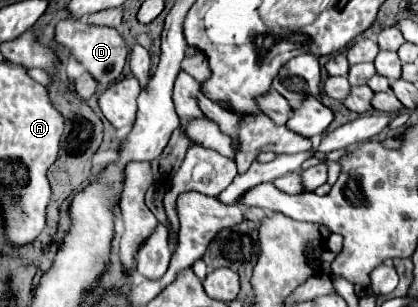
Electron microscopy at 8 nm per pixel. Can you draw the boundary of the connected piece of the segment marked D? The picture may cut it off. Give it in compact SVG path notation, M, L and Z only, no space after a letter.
M65 18L57 24L55 42L61 44L61 46L67 46L71 50L71 54L87 68L87 72L93 74L93 78L97 78L99 88L107 88L123 72L123 66L125 66L125 60L127 60L127 48L125 48L121 34L115 28L93 26L93 24L75 20L75 18Z

